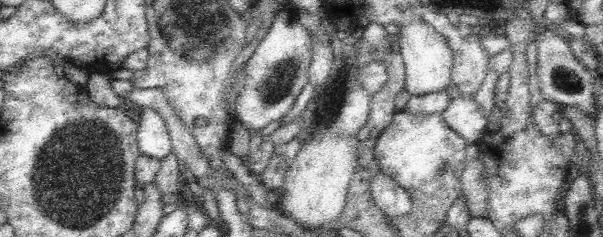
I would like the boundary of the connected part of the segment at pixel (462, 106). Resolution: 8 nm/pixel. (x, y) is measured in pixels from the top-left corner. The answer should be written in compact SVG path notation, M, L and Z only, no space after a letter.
M459 95L453 98L442 111L447 126L459 134L468 144L476 143L489 129L488 119L483 116L473 95Z

